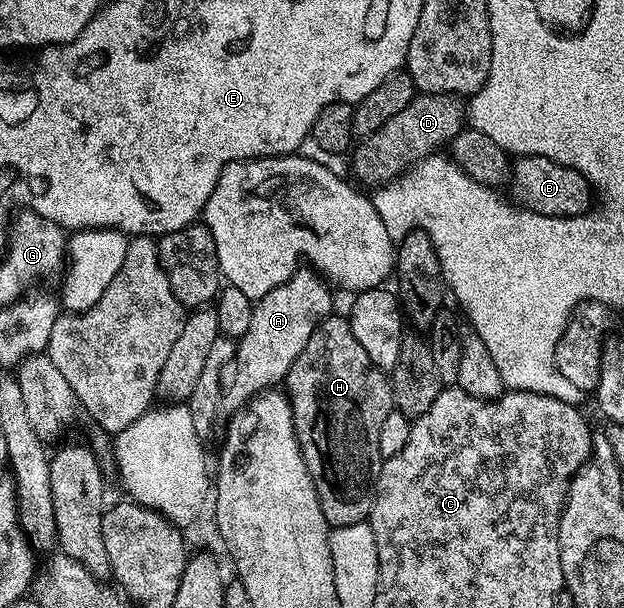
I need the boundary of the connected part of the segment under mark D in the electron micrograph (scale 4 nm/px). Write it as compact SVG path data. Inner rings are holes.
M431 92L415 95L414 100L408 102L408 106L404 106L404 110L400 110L400 114L395 114L393 118L388 118L388 122L384 122L384 126L380 126L380 130L376 130L371 136L365 137L353 149L352 176L353 172L355 176L353 176L353 179L359 185L381 186L389 184L390 181L397 180L409 168L420 163L425 156L433 156L439 150L445 149L450 141L456 139L464 131L467 124L468 108L459 97L452 94L432 94Z

